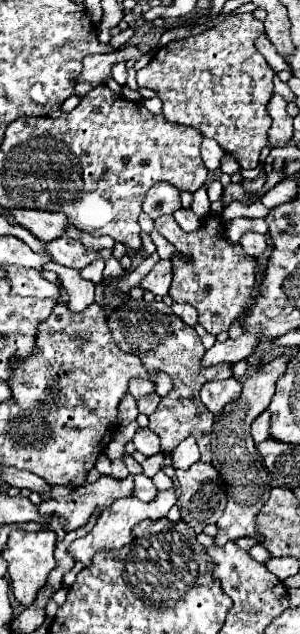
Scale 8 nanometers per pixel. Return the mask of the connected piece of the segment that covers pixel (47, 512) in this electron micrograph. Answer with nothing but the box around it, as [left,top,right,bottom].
[37,475,133,531]

